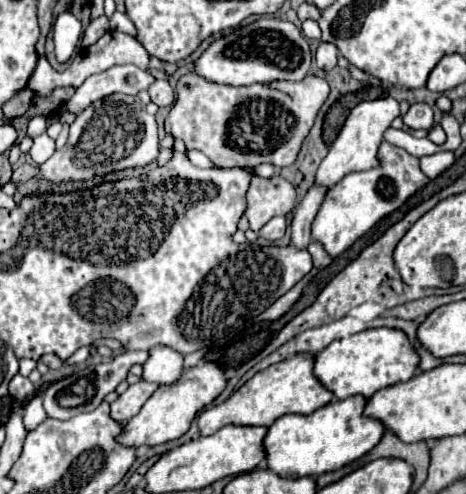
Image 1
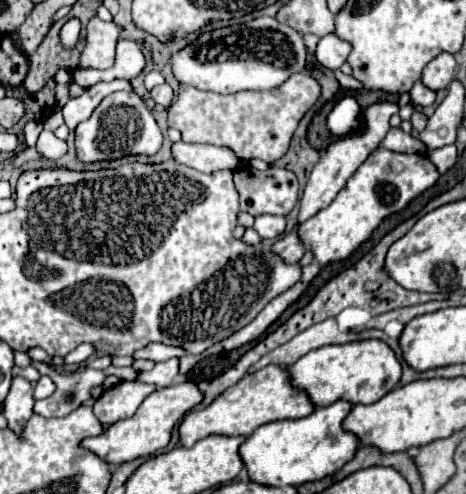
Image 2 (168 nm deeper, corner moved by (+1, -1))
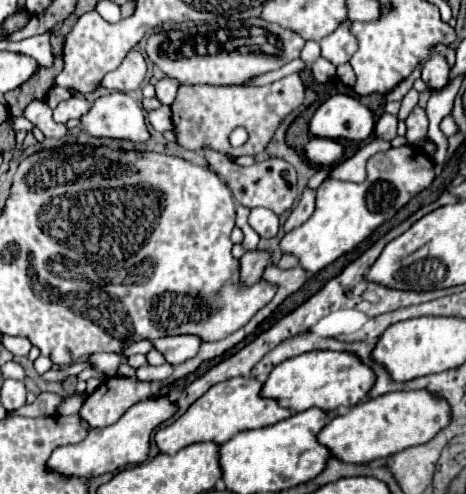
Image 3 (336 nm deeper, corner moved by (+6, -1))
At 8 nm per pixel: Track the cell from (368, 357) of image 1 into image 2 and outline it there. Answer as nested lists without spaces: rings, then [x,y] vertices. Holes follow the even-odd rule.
[[[360,340],[342,346],[322,346],[288,368],[290,384],[308,394],[314,406],[330,406],[336,400],[350,404],[372,404],[386,396],[402,376],[400,362],[394,352],[380,340]]]

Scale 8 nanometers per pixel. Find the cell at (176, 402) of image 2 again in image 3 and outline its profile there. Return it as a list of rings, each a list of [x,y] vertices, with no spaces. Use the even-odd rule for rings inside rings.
[[[167,396],[147,398],[143,402],[137,402],[119,418],[119,422],[105,426],[101,430],[99,428],[89,430],[89,436],[79,444],[67,444],[67,446],[57,448],[49,458],[49,468],[61,472],[63,476],[93,478],[105,472],[113,472],[115,468],[121,468],[127,464],[131,466],[141,464],[149,456],[153,430],[161,426],[165,420],[169,420],[175,412],[177,412],[177,404]]]

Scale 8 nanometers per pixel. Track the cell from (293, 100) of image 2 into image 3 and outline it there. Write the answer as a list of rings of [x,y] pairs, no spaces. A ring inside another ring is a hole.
[[[299,74],[285,76],[277,82],[265,86],[237,86],[237,88],[213,88],[213,86],[179,86],[177,98],[171,104],[171,120],[177,144],[201,152],[205,148],[215,152],[229,152],[235,158],[251,154],[261,154],[267,144],[271,142],[279,124],[303,104],[305,100],[305,86]],[[235,128],[245,128],[249,140],[239,146],[229,146],[229,134]]]

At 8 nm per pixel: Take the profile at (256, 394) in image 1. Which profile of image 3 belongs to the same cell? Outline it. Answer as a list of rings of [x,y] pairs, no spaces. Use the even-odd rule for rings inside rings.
[[[229,378],[211,386],[195,404],[191,404],[191,408],[183,416],[179,416],[173,424],[159,428],[159,432],[155,434],[159,450],[165,454],[177,454],[181,448],[195,442],[211,440],[223,444],[243,430],[265,428],[293,416],[293,412],[289,408],[281,408],[275,398],[263,398],[261,390],[263,382],[259,382],[257,378]]]

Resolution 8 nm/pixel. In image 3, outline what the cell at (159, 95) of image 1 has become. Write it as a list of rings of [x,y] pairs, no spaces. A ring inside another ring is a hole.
[[[163,78],[163,80],[159,80],[157,84],[155,84],[155,94],[157,94],[157,100],[161,102],[161,104],[171,104],[173,100],[175,100],[175,96],[177,96],[177,88],[179,88],[179,84],[177,84],[177,80],[173,80],[173,78]]]

